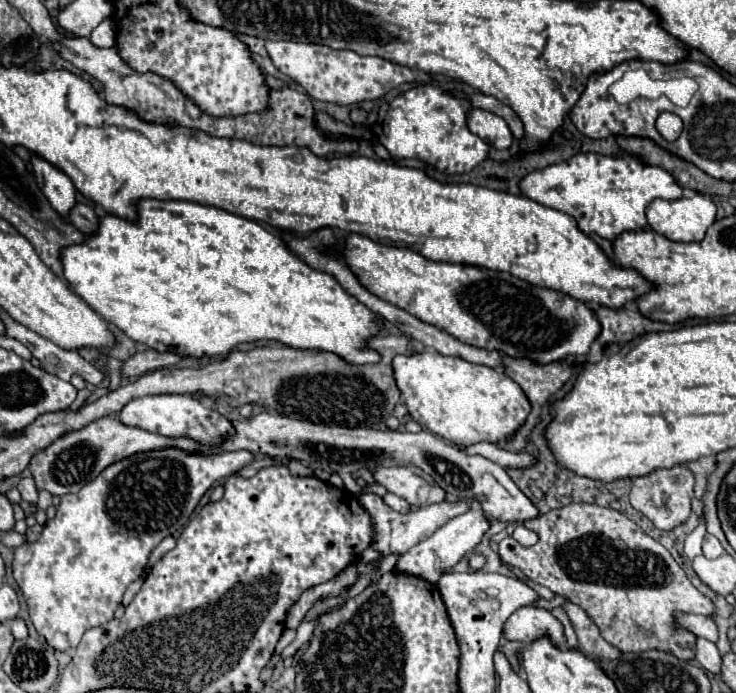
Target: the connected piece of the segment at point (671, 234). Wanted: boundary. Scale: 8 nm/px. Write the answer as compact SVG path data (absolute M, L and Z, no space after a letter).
M694 195L692 199L656 199L646 209L648 225L670 241L702 241L714 223L716 205L710 197Z

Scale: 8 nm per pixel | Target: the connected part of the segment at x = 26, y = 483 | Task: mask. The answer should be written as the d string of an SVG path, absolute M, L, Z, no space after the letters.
M22 477L20 483L18 483L18 491L22 493L24 501L30 501L30 503L38 501L38 491L36 491L36 485L34 485L32 477Z

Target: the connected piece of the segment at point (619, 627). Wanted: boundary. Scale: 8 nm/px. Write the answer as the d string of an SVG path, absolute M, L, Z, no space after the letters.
M570 503L560 509L552 509L546 515L522 523L528 529L540 535L540 541L524 549L518 545L514 537L506 537L500 543L500 557L510 565L520 569L530 581L548 587L556 595L568 597L568 601L580 605L600 627L600 633L606 641L616 645L622 653L642 653L648 649L670 651L674 657L688 661L694 657L694 641L696 637L686 629L674 629L674 611L712 615L712 601L702 595L686 577L684 569L674 561L666 547L648 537L634 521L624 517L622 513L588 503Z

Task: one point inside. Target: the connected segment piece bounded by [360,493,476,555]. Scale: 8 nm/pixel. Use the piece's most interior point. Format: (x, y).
(395, 533)

